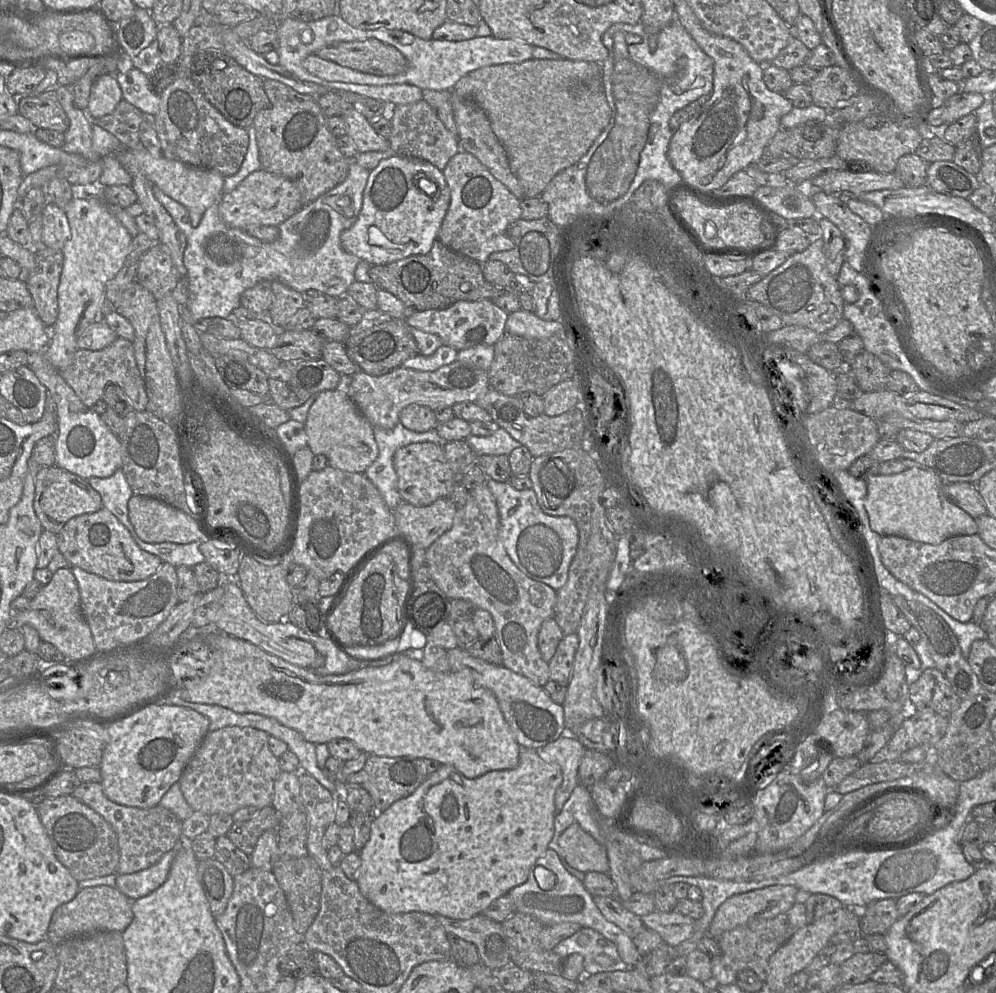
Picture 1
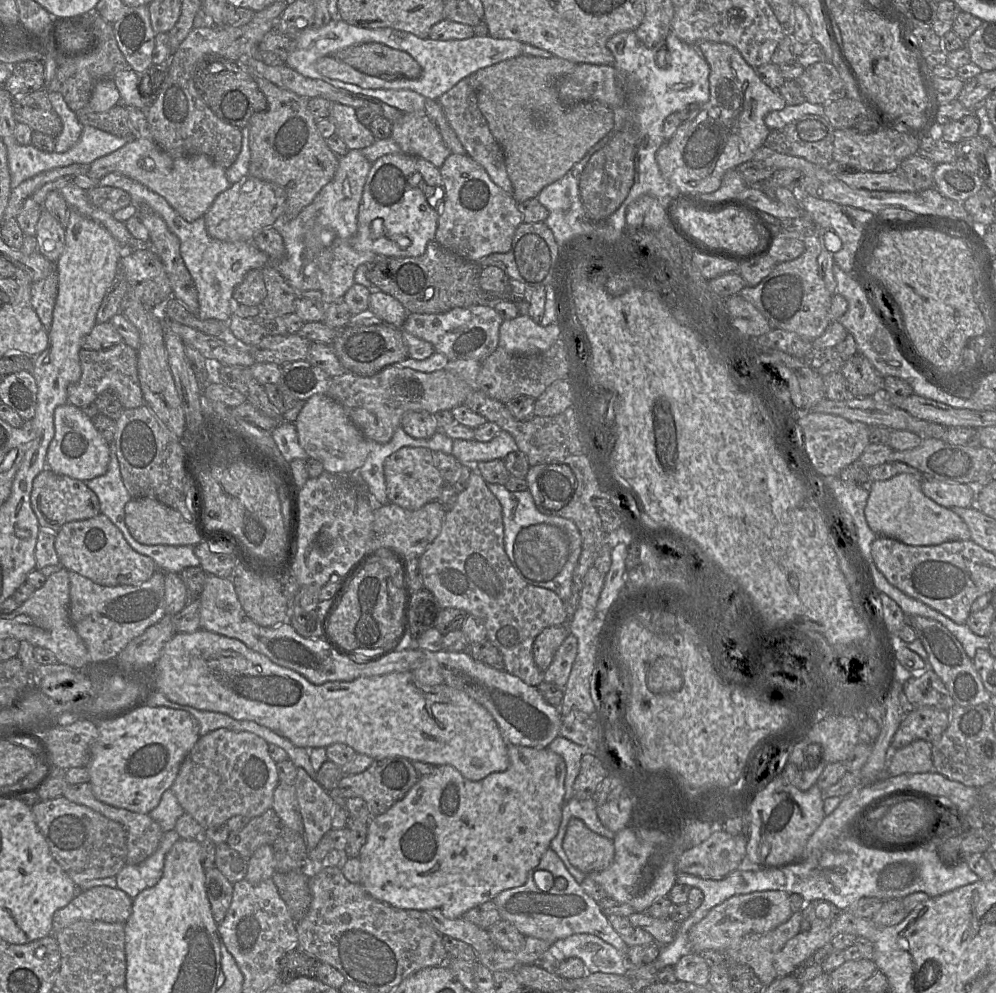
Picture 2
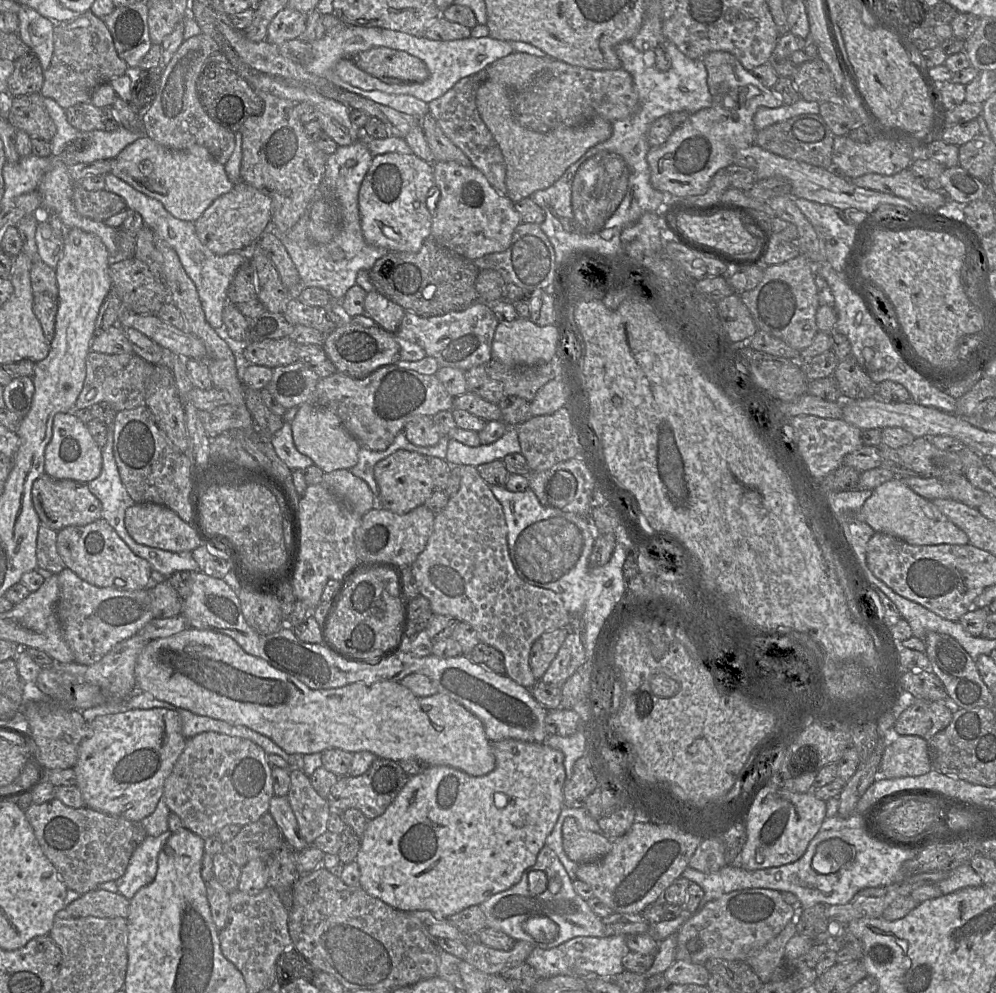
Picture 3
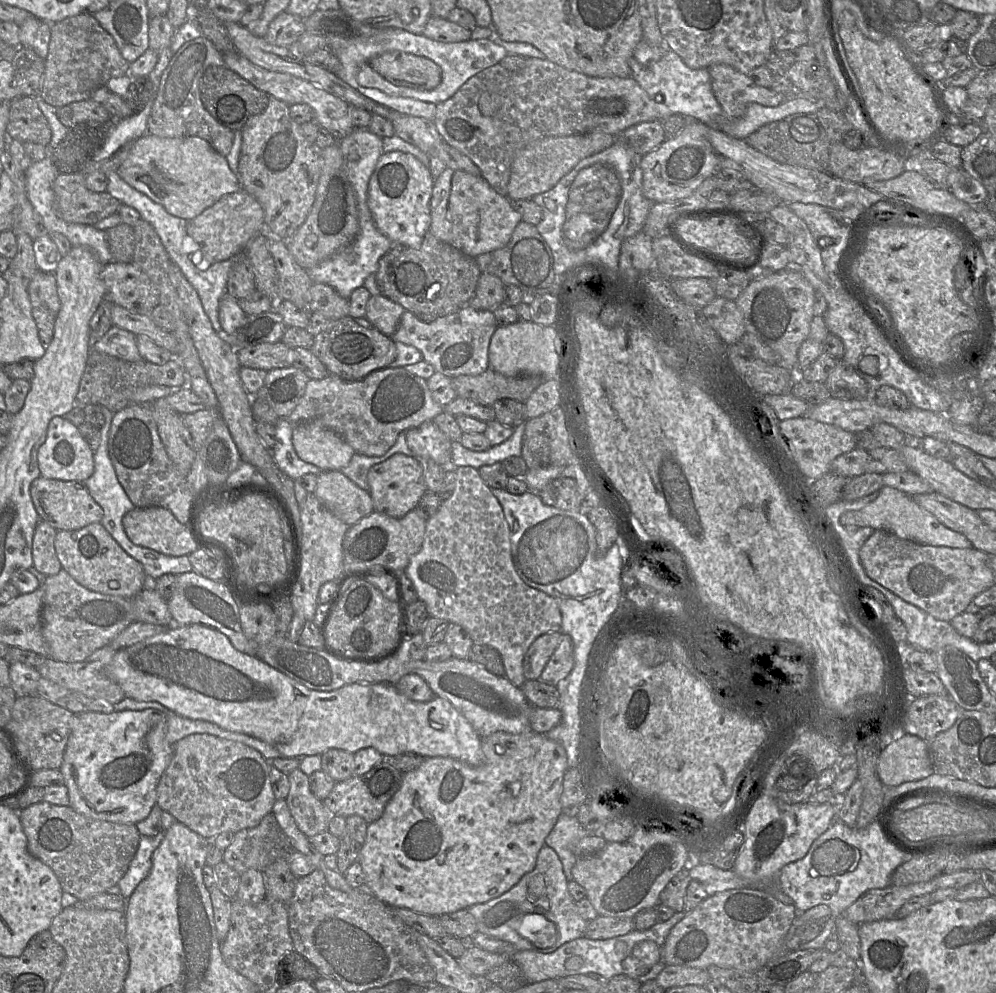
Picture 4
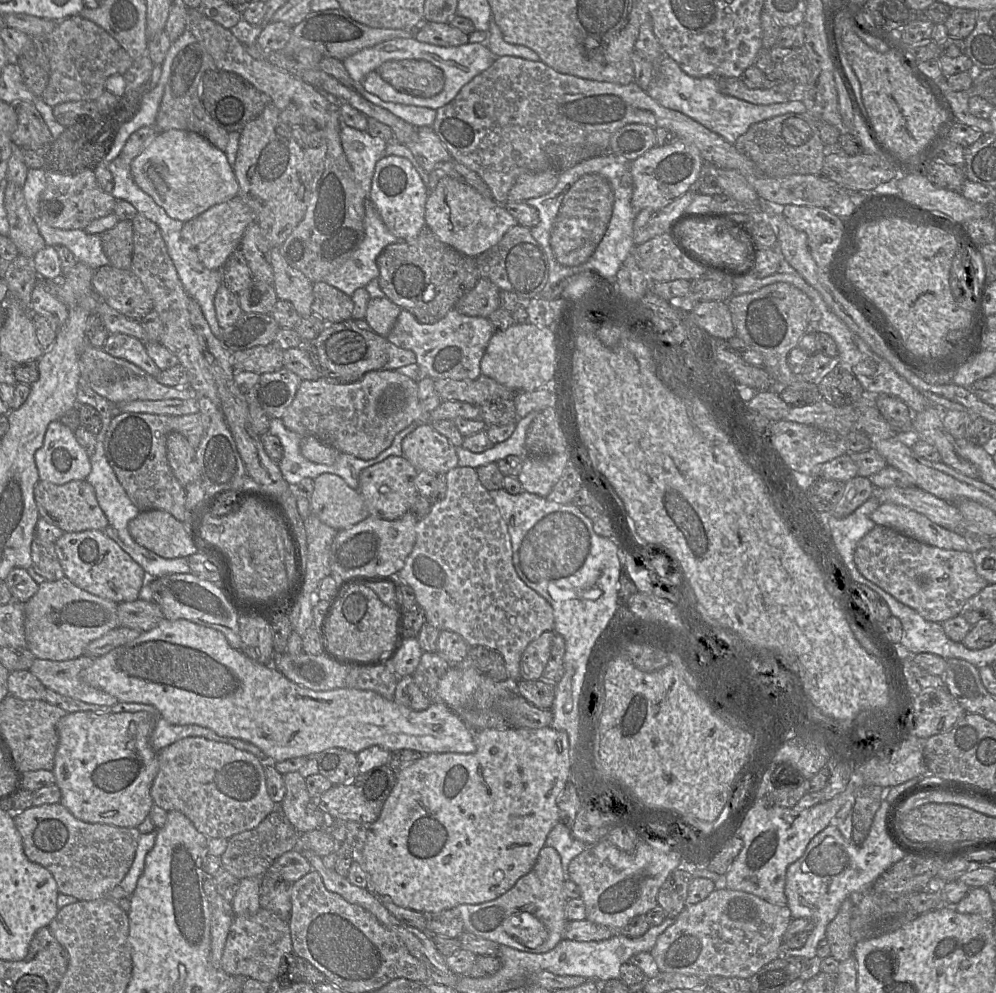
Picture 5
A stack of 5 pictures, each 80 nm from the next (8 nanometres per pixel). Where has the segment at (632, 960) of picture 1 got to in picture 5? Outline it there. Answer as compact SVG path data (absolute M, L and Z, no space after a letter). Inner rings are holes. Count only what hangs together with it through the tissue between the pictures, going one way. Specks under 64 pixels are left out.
M545 845L532 870L518 879L506 893L488 902L463 904L451 910L462 919L467 932L517 950L545 953L564 939L563 933L568 922L564 881L560 855L553 847Z

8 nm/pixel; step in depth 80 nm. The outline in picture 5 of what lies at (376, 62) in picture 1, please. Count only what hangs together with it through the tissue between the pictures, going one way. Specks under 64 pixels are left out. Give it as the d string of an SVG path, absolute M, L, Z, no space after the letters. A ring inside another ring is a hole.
M389 60L376 72L397 91L419 98L436 96L445 84L443 71L425 60Z

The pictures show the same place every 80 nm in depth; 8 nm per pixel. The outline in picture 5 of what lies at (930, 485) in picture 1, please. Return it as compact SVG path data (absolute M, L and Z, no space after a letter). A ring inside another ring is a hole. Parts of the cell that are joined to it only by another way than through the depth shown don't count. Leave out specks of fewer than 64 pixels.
M881 504L872 514L876 525L892 528L919 542L942 549L970 551L971 543L959 533L948 530L928 517L905 506Z

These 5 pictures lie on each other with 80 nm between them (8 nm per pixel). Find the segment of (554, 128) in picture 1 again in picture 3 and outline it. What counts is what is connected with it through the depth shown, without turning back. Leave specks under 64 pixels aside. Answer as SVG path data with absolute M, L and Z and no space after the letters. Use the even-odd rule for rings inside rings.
M513 52L485 67L487 80L476 93L476 107L480 117L502 152L506 169L506 195L513 203L551 186L588 149L607 140L613 132L612 122L602 117L594 117L578 126L556 128L548 132L532 131L517 122L512 111L512 95L514 92L524 91L534 75L552 61L556 60L547 55L539 57Z

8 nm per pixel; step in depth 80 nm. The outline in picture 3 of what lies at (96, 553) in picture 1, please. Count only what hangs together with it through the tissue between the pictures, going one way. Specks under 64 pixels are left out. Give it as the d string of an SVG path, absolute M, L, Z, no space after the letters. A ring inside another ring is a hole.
M103 518L84 526L63 528L57 533L56 546L66 568L93 586L127 591L149 588L151 565L136 556Z

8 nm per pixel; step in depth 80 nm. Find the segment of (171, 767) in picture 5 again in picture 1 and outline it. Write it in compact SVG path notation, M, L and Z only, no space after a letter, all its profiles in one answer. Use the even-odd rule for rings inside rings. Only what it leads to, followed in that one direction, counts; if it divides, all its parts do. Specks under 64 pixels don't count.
M229 726L208 732L178 780L180 790L192 810L208 816L216 813L232 815L247 806L258 810L270 806L274 795L274 782L281 770L279 758L269 749L269 736L266 732L252 727Z

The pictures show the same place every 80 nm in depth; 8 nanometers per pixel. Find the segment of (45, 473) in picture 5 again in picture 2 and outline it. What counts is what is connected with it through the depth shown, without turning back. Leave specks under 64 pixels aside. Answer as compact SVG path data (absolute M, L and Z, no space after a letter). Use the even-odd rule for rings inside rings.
M67 402L55 409L55 435L47 452L47 468L56 474L69 476L83 482L107 472L111 446L95 428L92 419L81 408Z

